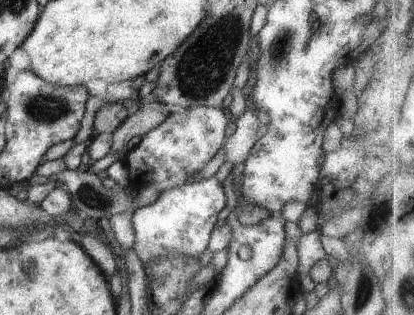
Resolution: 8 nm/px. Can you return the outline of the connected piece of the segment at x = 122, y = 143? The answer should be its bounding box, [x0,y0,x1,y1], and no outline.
[110,97,170,156]

